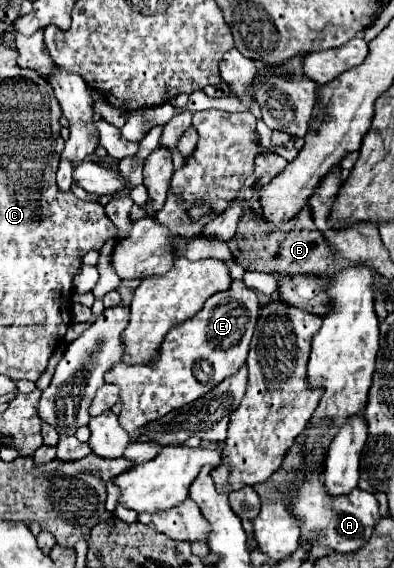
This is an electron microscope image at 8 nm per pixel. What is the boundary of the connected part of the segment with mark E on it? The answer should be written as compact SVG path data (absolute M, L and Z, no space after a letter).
M235 280L231 282L229 290L211 296L201 312L171 328L161 344L157 362L135 366L117 362L105 374L105 382L121 388L123 410L119 424L133 440L137 440L141 426L201 398L205 392L209 392L209 388L217 386L227 376L233 376L245 364L249 342L259 318L259 308L261 304L257 294L249 290L243 280Z

